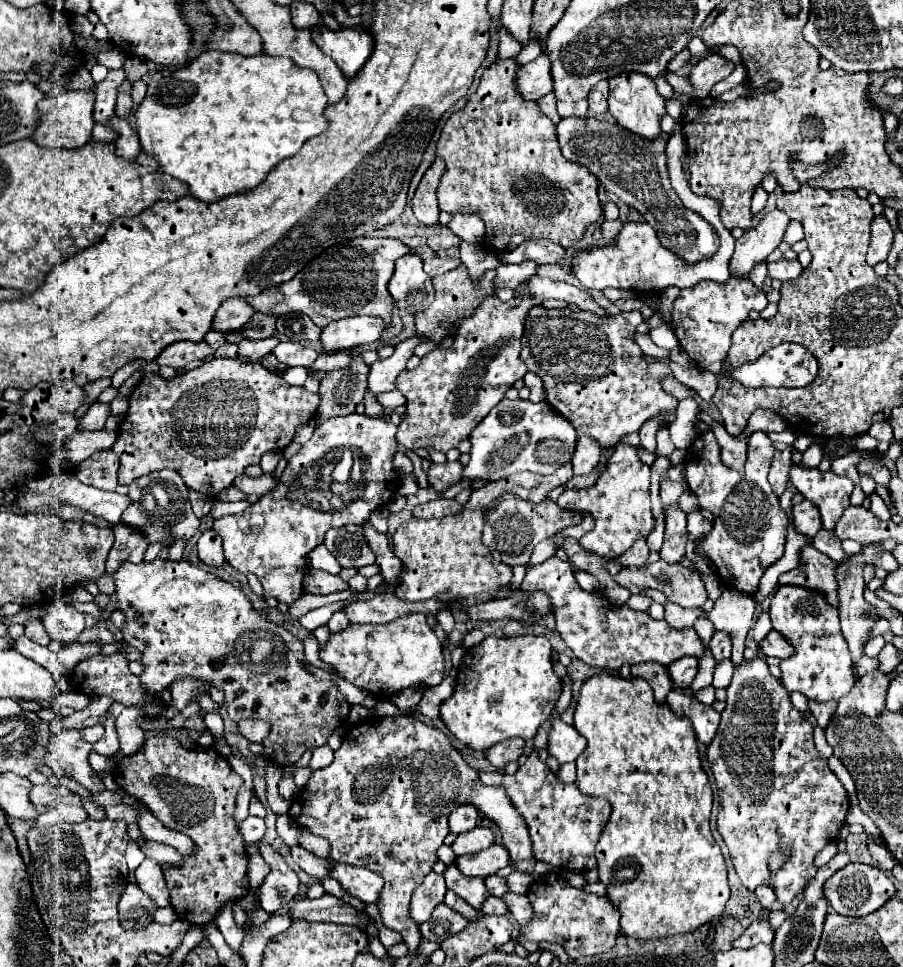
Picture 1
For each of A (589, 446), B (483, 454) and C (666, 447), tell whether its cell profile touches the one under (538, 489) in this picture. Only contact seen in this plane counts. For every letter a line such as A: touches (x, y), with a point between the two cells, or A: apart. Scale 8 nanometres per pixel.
A: touches (572, 468)
B: touches (529, 472)
C: apart

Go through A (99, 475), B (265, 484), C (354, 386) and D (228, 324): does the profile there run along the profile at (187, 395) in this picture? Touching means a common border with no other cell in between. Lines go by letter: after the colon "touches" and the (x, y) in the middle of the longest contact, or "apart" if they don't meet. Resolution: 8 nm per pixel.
A: touches (118, 461)
B: touches (237, 478)
C: touches (318, 404)
D: apart

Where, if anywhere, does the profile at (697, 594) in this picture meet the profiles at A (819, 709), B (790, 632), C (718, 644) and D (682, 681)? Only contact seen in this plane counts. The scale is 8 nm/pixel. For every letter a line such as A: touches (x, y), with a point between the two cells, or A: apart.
A: apart
B: apart
C: apart
D: apart

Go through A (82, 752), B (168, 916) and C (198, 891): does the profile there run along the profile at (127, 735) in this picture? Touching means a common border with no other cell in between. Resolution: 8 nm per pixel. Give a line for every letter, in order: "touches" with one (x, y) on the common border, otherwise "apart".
A: apart
B: apart
C: touches (138, 750)

